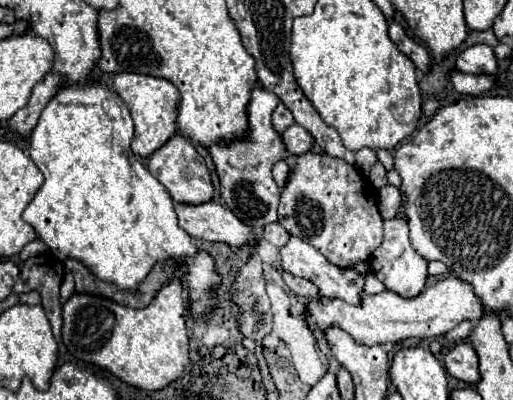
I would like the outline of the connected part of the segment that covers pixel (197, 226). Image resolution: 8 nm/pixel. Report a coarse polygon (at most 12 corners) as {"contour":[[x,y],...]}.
{"contour":[[215,202],[175,204],[197,240],[253,244],[255,234]]}

